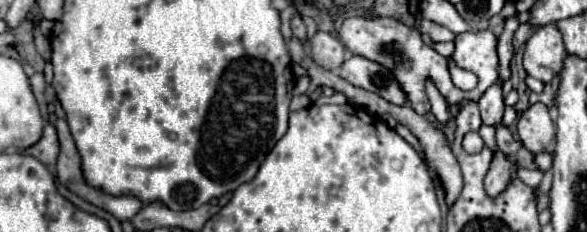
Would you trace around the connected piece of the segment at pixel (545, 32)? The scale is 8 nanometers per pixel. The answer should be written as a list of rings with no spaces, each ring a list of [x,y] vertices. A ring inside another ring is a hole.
[[[554,23],[538,27],[532,37],[526,41],[524,49],[524,69],[528,75],[548,83],[562,69],[566,57],[562,33]]]

